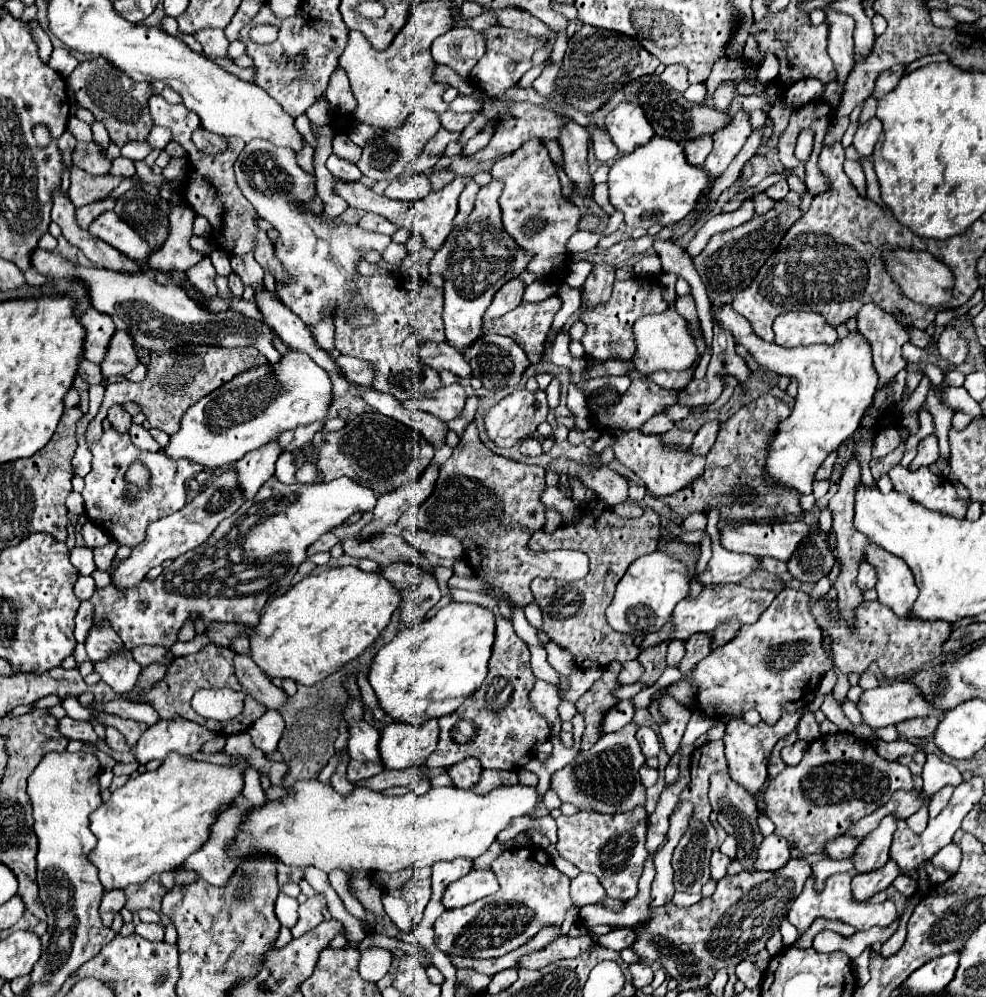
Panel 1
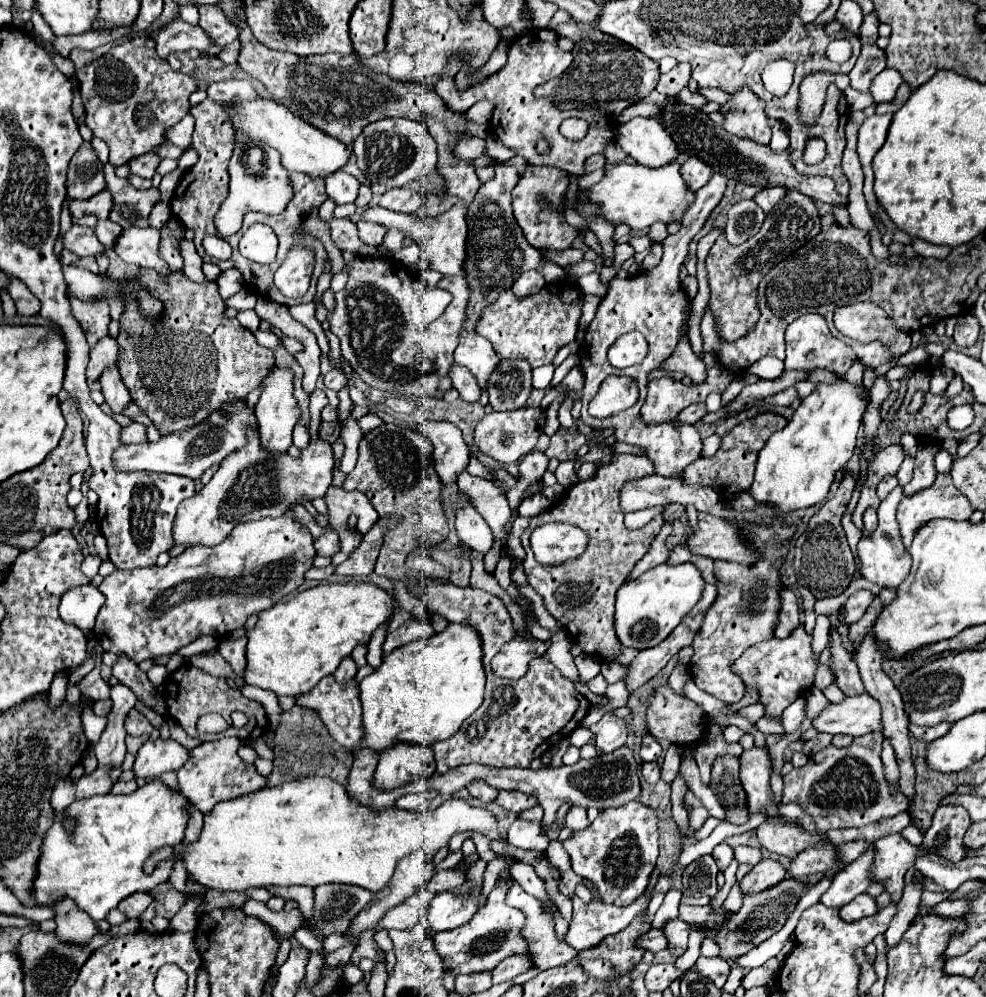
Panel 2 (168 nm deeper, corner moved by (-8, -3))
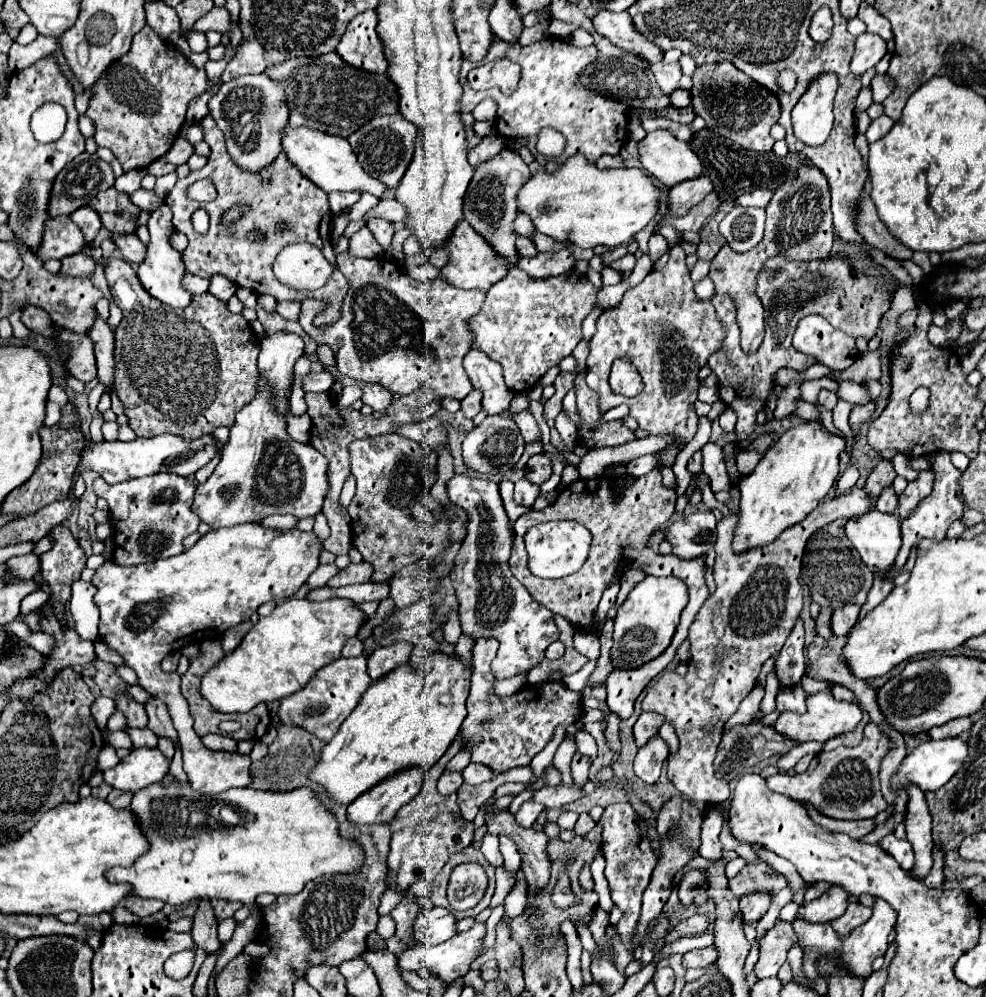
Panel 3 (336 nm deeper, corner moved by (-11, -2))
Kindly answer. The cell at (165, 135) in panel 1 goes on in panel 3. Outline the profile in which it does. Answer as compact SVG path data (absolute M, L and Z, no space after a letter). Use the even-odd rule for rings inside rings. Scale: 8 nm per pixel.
M184 123L180 135L182 135L186 141L190 141L192 145L198 143L198 141L202 141L202 131L200 131L200 125L196 125L196 123L192 123L192 125Z

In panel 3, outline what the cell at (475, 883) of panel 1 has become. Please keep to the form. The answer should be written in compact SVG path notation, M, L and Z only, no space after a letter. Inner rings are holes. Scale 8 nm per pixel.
M444 907L422 911L414 923L418 945L438 945L456 935L456 917Z

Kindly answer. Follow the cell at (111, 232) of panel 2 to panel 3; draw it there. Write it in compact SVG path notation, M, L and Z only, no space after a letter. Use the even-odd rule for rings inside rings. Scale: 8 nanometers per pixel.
M110 233L108 239L116 245L116 249L122 253L122 257L128 263L140 263L140 259L144 259L144 243L138 239L138 235L134 235L134 233L132 235Z

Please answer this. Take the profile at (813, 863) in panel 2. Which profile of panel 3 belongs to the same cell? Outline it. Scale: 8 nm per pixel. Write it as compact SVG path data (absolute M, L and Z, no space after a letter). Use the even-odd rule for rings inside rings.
M752 863L746 865L734 879L728 879L728 889L740 897L748 895L748 891L768 891L776 893L788 885L786 877L774 871L768 863Z

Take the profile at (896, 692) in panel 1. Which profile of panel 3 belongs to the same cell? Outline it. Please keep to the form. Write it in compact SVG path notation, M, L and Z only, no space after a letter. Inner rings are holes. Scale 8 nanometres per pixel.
M820 691L816 695L810 695L806 699L806 705L808 705L808 711L804 715L782 713L776 719L774 729L798 743L804 743L804 741L822 741L824 743L836 735L854 731L858 727L858 723L862 721L862 707L858 705L858 701L838 701L838 699L834 699L834 695L830 691Z

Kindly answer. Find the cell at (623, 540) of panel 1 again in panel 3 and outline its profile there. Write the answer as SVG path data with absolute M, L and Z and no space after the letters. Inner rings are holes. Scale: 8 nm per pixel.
M654 467L648 475L636 477L624 491L614 489L614 479L610 477L596 477L596 479L578 479L566 489L558 493L558 499L548 505L542 511L528 511L526 515L518 517L514 523L514 547L510 555L510 571L512 575L530 591L530 595L548 607L552 613L566 617L578 631L594 631L596 627L596 609L602 593L606 587L616 579L620 565L626 561L624 551L626 549L636 549L642 551L648 547L650 537L658 527L668 523L668 519L674 513L674 501L676 501L676 491L666 489L662 485L662 475ZM556 519L572 519L578 521L580 525L588 527L592 533L592 547L586 563L582 565L580 571L576 571L570 577L560 577L560 579L542 579L530 573L528 569L528 553L524 547L524 533L544 521L556 521Z

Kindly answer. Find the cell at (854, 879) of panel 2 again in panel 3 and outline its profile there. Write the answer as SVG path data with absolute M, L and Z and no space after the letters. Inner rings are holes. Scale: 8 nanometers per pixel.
M832 885L822 897L800 907L800 917L812 919L816 923L832 921L844 913L844 909L848 907L848 897L850 897L850 893L844 887Z

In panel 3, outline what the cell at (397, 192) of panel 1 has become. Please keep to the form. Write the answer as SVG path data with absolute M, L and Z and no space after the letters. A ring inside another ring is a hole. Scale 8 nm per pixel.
M380 199L380 203L372 209L372 211L368 211L368 217L382 217L382 219L388 219L388 221L392 221L392 223L396 223L396 221L408 221L408 209L400 203L400 201L396 201L396 199Z

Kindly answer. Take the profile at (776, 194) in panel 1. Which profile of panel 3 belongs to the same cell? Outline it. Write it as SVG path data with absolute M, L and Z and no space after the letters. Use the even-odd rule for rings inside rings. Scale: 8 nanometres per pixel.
M754 189L750 193L744 193L738 197L738 205L744 205L744 207L766 207L766 203L772 199L772 191L768 189Z

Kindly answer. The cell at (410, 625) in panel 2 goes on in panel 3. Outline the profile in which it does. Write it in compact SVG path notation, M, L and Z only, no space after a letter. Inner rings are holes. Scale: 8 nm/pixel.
M394 641L388 647L376 649L368 657L368 675L372 679L380 679L382 675L386 675L388 671L392 671L400 663L406 663L410 659L412 649L414 649L412 643L406 643L406 641Z

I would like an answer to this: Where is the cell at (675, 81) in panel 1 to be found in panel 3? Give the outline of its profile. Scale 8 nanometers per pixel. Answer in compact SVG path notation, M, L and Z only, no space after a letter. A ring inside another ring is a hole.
M656 63L652 65L652 73L660 85L660 89L670 95L678 89L678 81L682 77L682 69L680 69L680 63Z

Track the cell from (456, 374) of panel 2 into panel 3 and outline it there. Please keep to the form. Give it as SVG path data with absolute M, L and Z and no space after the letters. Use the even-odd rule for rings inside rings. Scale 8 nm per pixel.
M472 389L464 399L462 399L462 411L468 419L472 419L478 411L482 409L482 395L480 389Z

